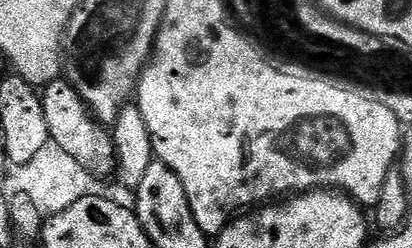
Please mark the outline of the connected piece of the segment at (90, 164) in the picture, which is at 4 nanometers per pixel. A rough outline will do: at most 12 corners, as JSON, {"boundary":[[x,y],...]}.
{"boundary":[[67,79],[42,89],[51,144],[93,178],[116,167],[112,134]]}

